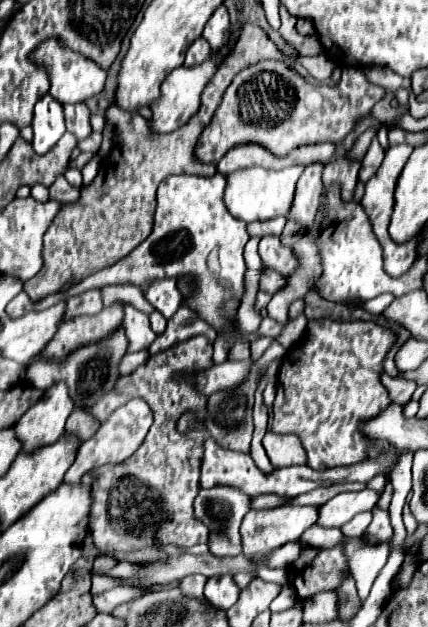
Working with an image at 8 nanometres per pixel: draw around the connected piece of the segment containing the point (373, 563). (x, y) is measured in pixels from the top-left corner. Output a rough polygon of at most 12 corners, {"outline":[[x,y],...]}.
{"outline":[[347,539],[343,553],[365,601],[389,559],[387,542]]}

